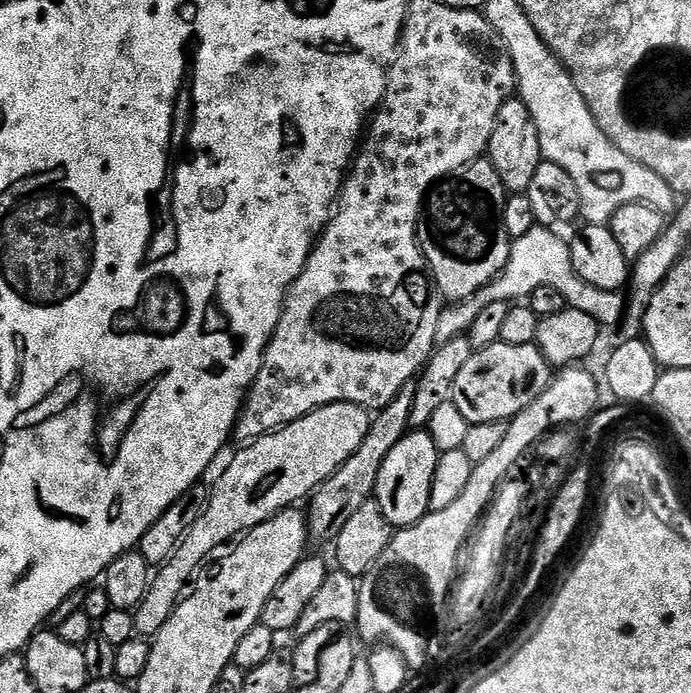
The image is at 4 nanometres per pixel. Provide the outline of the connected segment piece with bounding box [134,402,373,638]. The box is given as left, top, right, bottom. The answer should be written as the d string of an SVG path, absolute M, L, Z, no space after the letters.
M327 404L290 422L285 428L265 432L262 438L241 447L240 453L221 474L220 481L211 485L204 513L196 519L178 550L171 554L168 561L159 565L157 572L160 573L151 577L142 602L134 609L136 636L156 637L158 630L162 630L165 622L172 618L172 609L181 599L180 589L187 584L188 576L214 548L226 543L228 536L239 537L245 530L269 519L270 514L285 511L288 492L295 492L304 498L310 490L325 484L356 453L358 446L362 446L372 422L369 409L361 404Z

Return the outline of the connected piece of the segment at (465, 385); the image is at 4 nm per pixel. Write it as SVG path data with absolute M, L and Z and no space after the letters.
M491 344L485 348L473 351L470 362L462 366L462 371L458 374L454 382L451 402L462 410L462 418L466 418L469 424L481 424L482 422L498 422L499 420L511 420L518 415L530 402L534 402L554 379L553 369L550 367L548 359L540 353L535 344L526 346L510 346L509 344Z

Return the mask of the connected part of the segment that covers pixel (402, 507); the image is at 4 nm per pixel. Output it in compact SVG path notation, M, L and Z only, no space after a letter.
M412 430L386 454L386 462L382 462L382 470L378 470L374 499L382 506L382 514L386 514L393 529L410 528L428 515L430 485L434 482L440 453L427 430Z

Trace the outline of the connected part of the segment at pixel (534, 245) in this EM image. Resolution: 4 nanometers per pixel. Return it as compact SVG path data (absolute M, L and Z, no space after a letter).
M537 226L530 230L530 234L522 234L522 238L511 241L512 249L506 266L486 286L482 286L470 298L457 300L441 307L438 314L438 327L434 330L437 345L450 342L458 336L463 336L474 326L474 318L490 302L520 302L531 296L538 286L554 286L554 290L562 293L565 305L574 310L582 310L582 314L590 314L601 326L607 324L619 325L626 315L626 300L620 292L598 290L582 278L572 265L572 250L567 239L559 236L559 231L548 226Z

